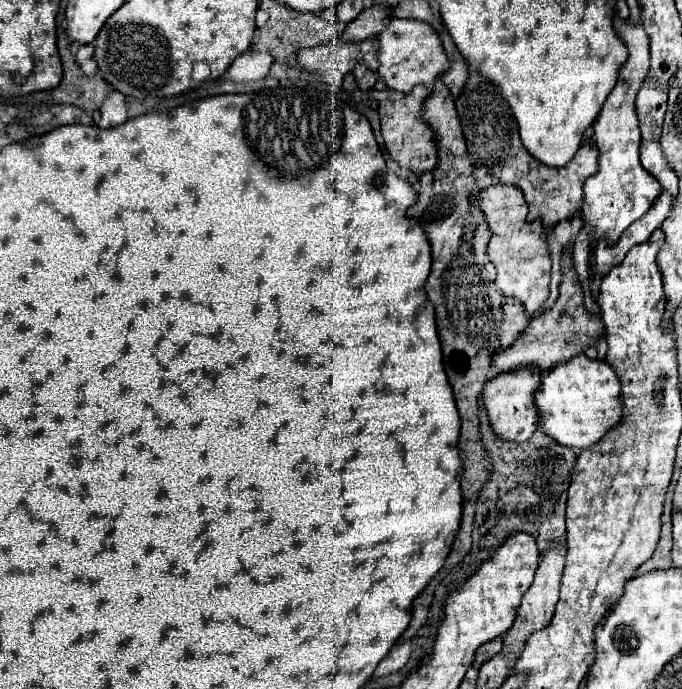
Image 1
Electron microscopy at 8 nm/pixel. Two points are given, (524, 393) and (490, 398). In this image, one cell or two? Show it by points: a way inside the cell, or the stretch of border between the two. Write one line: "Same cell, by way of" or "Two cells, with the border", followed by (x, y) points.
Same cell, by way of (522, 395)

